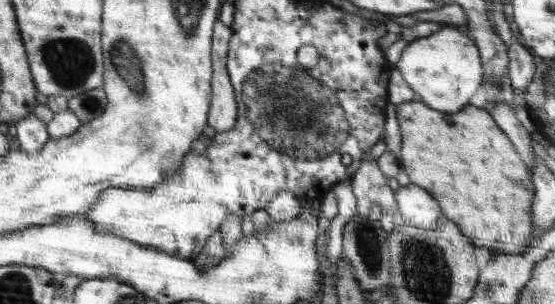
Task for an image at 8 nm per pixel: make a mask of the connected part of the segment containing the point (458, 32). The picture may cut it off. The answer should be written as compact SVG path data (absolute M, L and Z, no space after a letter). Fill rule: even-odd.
M446 26L429 36L411 41L396 63L403 80L417 96L440 112L457 113L485 82L481 52L460 26Z

